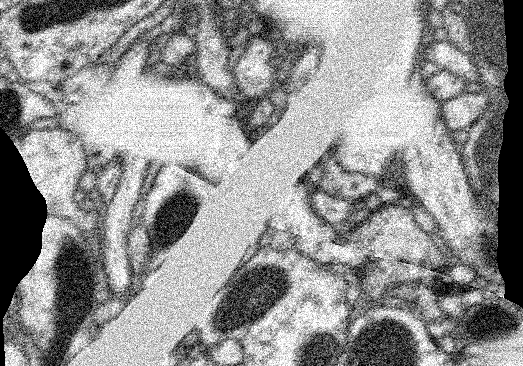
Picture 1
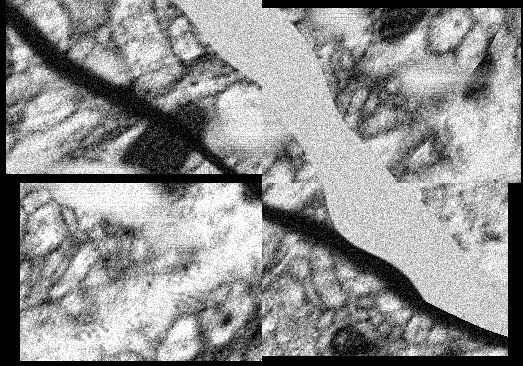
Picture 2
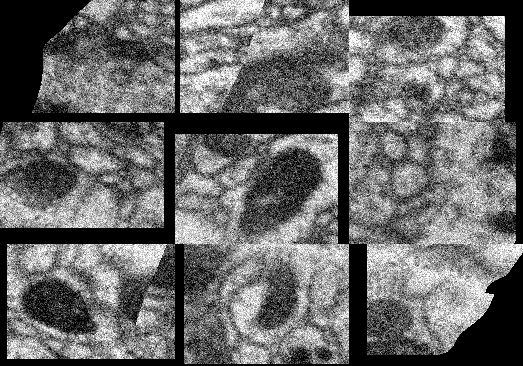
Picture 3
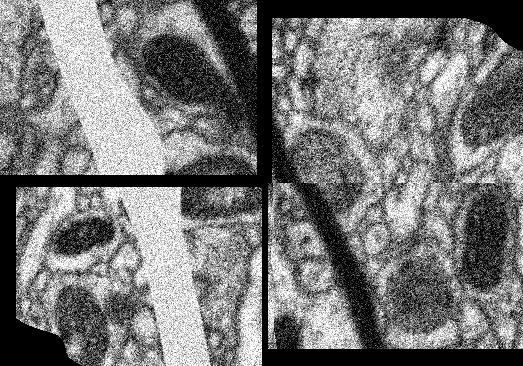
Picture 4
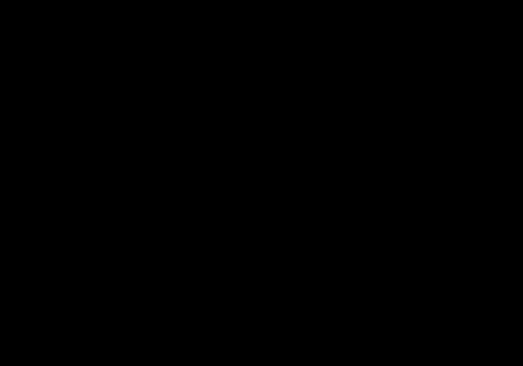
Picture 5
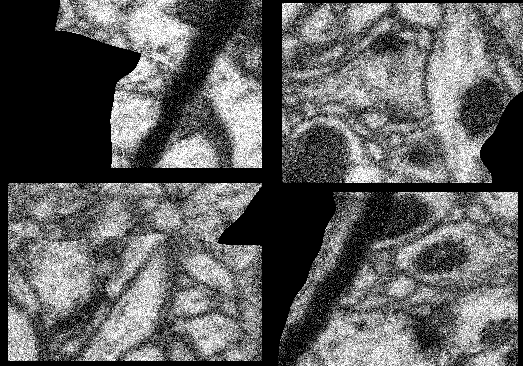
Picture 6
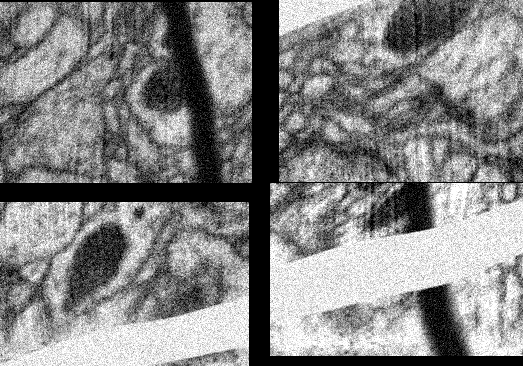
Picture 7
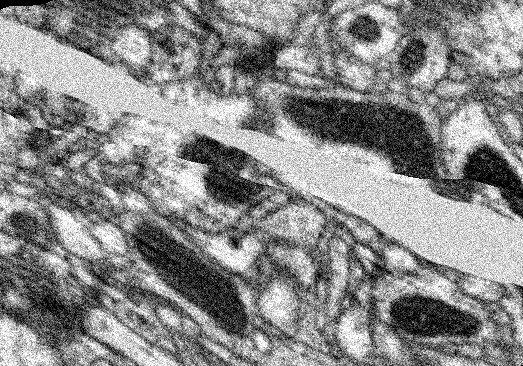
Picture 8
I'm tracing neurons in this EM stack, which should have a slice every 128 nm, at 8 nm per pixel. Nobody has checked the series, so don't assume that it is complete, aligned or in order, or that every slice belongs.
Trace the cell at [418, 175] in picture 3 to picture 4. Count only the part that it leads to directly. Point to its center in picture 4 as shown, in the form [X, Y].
[315, 275]

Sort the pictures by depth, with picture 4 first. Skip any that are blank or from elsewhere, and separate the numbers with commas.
4, 3, 8, 2, 7, 6, 1

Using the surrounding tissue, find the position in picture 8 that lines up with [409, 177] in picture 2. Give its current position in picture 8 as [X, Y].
[397, 133]

